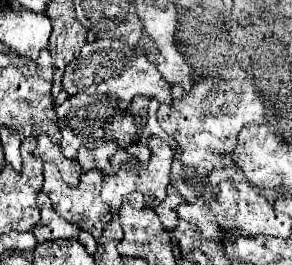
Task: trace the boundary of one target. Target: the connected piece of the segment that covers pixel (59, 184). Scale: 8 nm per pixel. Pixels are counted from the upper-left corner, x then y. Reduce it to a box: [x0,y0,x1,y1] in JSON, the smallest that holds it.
[43,162,113,238]

